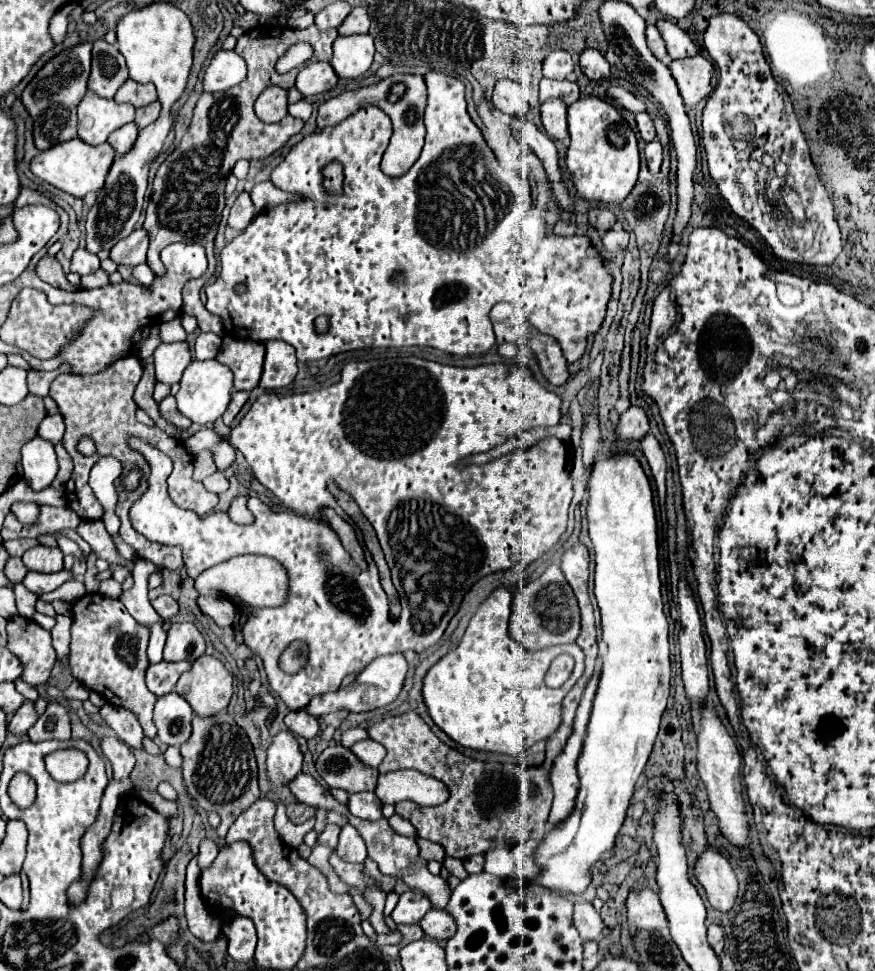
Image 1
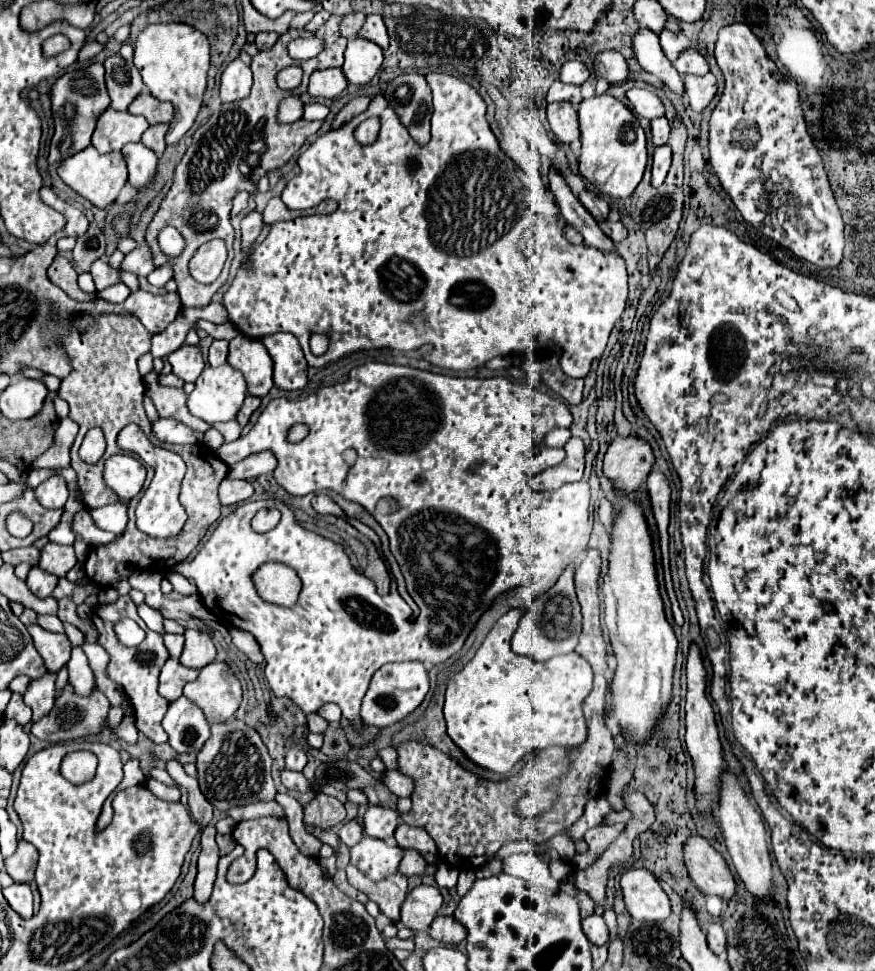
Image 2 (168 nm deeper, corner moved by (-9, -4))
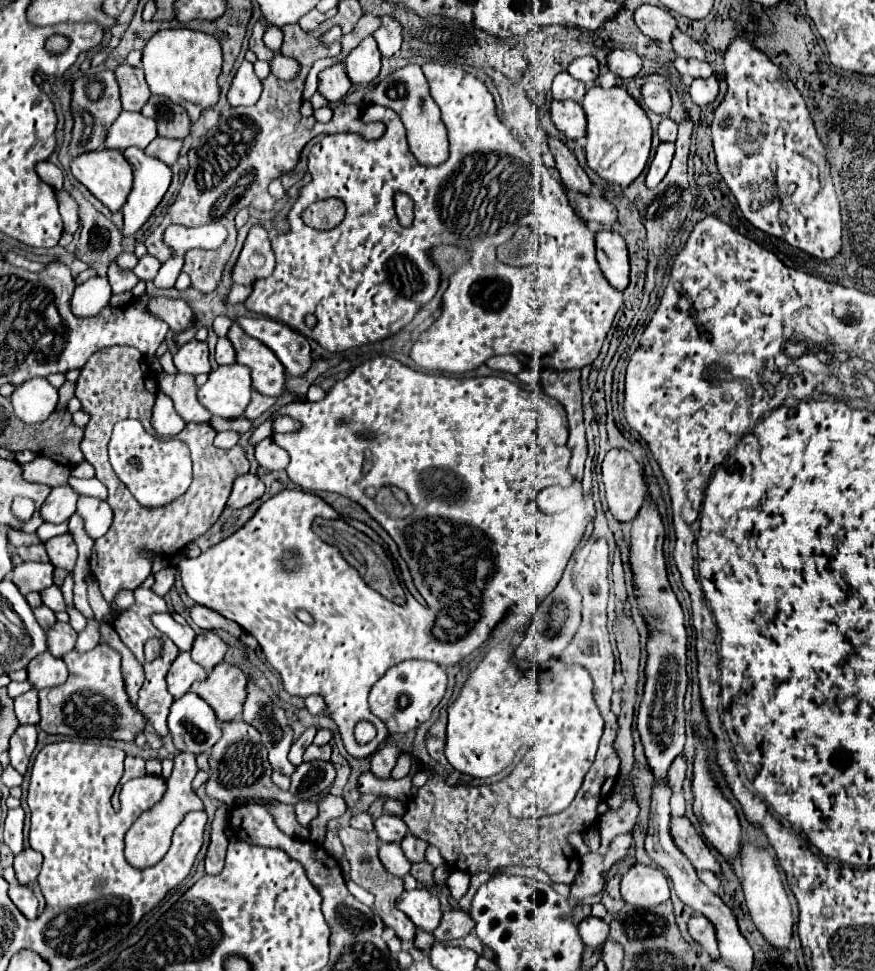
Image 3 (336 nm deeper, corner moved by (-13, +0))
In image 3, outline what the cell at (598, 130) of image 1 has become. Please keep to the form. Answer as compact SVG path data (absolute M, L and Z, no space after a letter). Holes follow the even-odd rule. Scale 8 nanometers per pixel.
M593 86L587 90L585 100L583 100L583 110L587 114L587 164L591 170L595 170L597 174L611 184L619 184L619 186L629 186L645 168L647 160L649 160L649 150L651 150L651 124L649 118L645 114L645 110L619 86L615 88L601 88L601 86Z

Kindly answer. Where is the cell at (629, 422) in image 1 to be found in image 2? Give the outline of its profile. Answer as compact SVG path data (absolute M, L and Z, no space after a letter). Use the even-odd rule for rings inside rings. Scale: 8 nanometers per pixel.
M617 436L605 452L603 476L611 480L619 494L631 494L645 482L653 464L655 458L651 446L645 440Z

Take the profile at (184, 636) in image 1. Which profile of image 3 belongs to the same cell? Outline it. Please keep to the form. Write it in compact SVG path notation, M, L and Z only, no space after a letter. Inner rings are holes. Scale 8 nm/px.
M203 632L193 642L191 658L209 672L213 666L217 666L223 660L225 650L227 650L225 642L215 632Z

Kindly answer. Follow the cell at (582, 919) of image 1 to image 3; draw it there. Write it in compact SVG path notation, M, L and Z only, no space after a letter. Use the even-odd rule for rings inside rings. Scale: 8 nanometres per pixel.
M587 916L585 920L579 922L577 928L579 928L579 936L581 936L583 944L591 946L591 948L603 946L603 942L607 940L607 934L609 934L607 922L597 916Z

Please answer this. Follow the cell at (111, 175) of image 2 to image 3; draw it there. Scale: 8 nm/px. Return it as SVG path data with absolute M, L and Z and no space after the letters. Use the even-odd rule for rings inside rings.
M93 150L93 152L85 152L77 158L73 158L71 162L71 174L97 198L101 200L111 212L117 212L129 192L131 192L131 184L133 184L133 174L131 174L131 166L125 160L121 150Z

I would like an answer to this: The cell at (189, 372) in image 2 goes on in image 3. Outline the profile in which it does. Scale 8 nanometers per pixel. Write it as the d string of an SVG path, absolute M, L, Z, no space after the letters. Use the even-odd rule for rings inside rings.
M191 340L187 344L183 344L177 354L173 356L173 362L177 366L177 370L181 374L209 374L211 366L209 366L209 350L207 350L207 342L199 342L199 340Z

